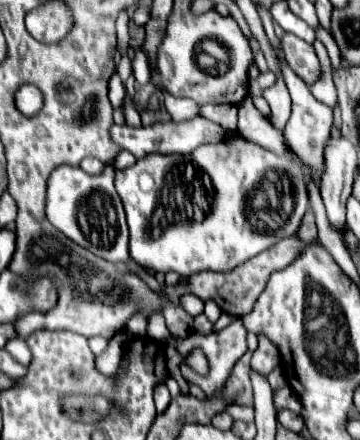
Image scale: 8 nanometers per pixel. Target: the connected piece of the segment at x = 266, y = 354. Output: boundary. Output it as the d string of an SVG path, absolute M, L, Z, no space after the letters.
M257 334L257 338L259 338L259 346L253 352L251 368L259 370L261 374L269 374L279 364L279 354L277 354L277 348L273 346L273 342L265 334Z

